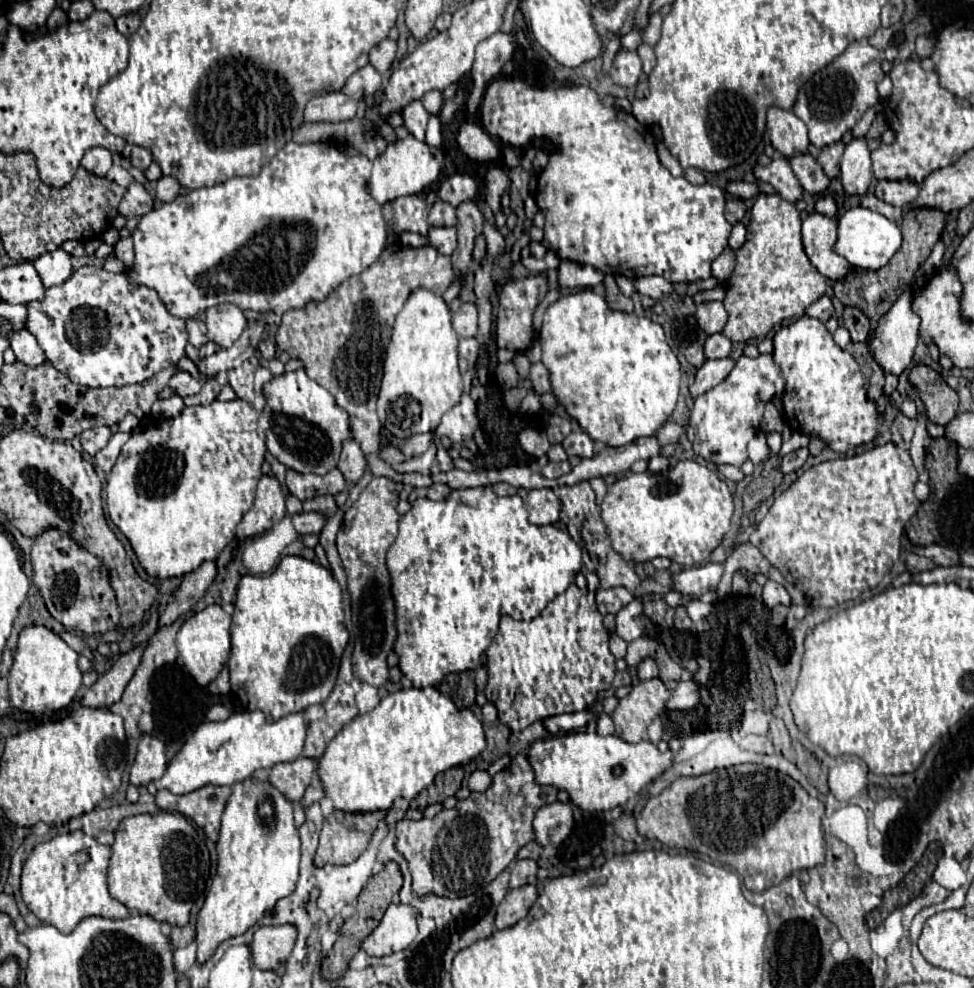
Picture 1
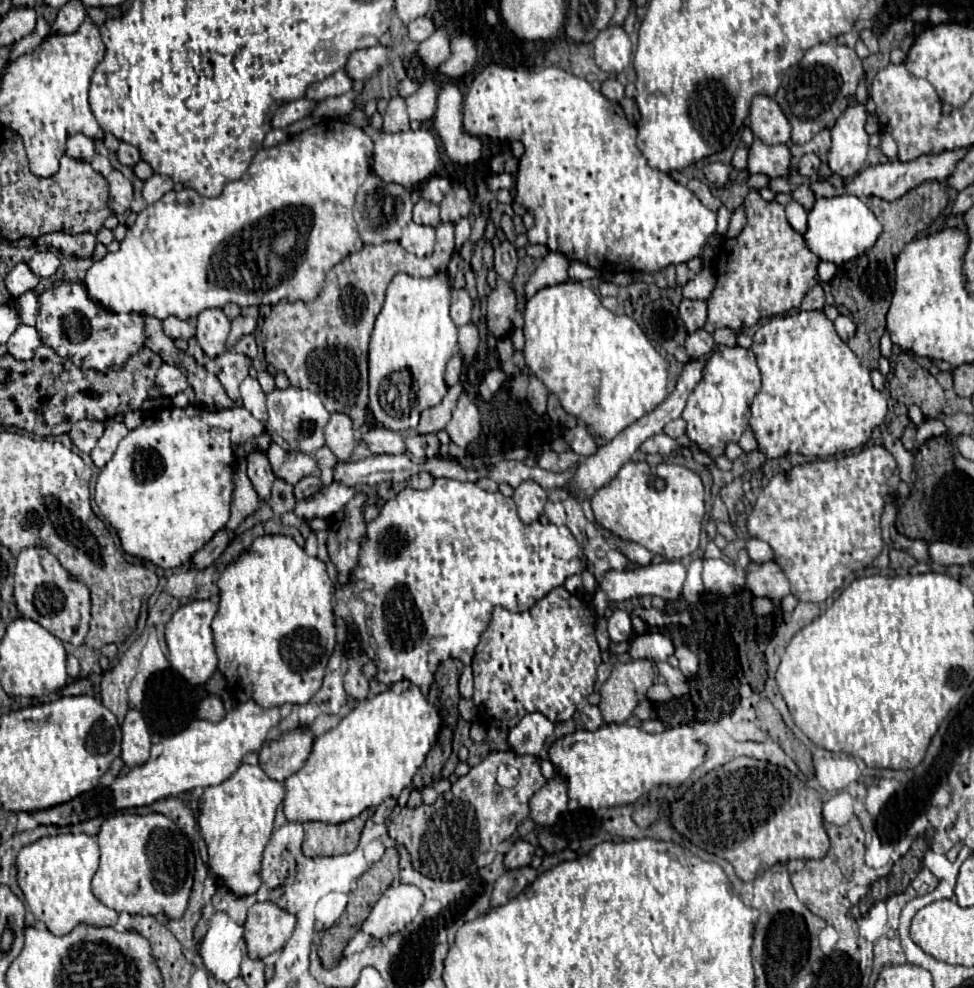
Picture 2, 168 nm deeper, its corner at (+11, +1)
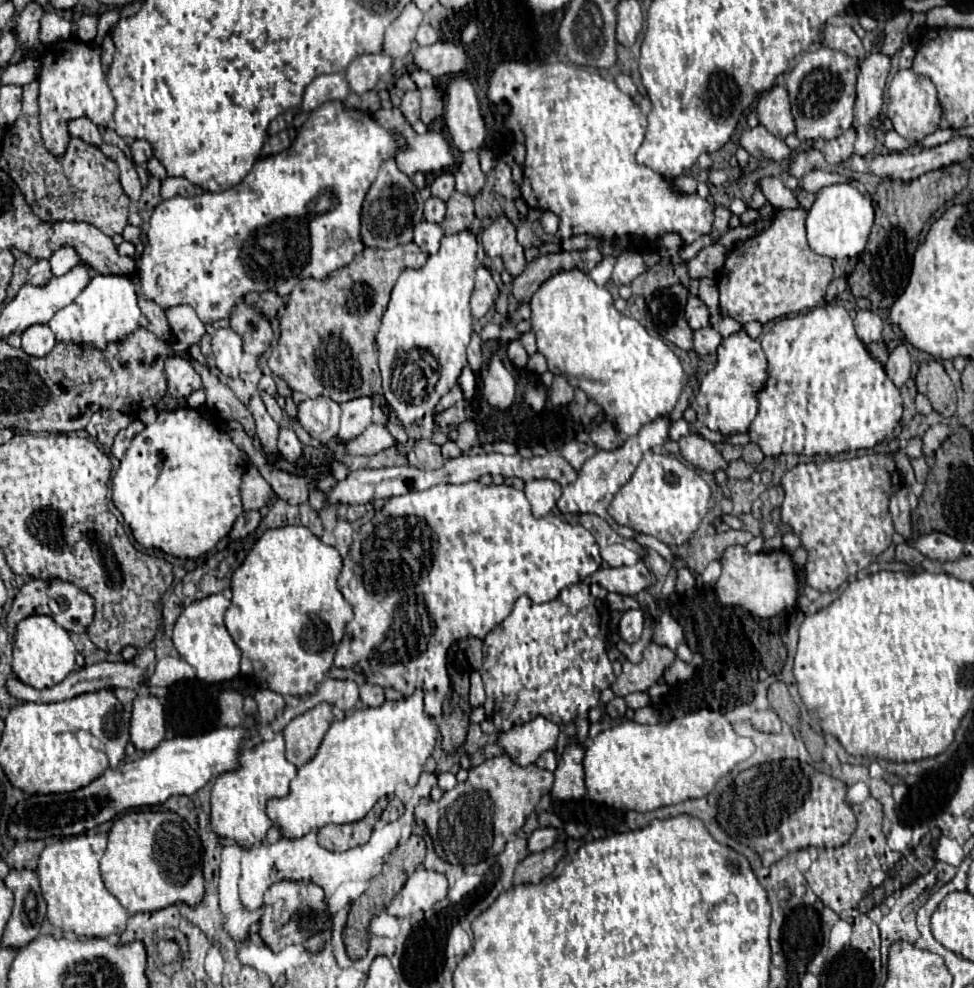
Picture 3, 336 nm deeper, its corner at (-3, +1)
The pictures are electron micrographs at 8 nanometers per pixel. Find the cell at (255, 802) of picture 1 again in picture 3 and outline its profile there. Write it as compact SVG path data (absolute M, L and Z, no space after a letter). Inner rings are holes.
M276 734L274 740L262 742L252 750L242 750L242 768L236 772L220 774L212 786L212 826L220 838L234 840L240 848L250 848L262 842L274 826L266 814L266 804L272 798L284 798L290 792L290 780L296 776L296 766L284 758L284 738Z

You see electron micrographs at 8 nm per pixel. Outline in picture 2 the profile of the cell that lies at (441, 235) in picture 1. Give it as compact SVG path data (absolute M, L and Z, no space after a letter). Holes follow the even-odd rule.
M410 222L404 228L400 244L416 256L430 256L434 252L434 242L436 242L434 236L436 236L436 232L432 226L422 226L422 224Z

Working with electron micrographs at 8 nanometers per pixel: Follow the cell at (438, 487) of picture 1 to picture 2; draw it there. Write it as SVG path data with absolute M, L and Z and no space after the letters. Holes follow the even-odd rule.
M418 472L418 474L414 474L414 476L408 480L408 486L418 488L418 490L424 490L424 488L432 486L432 482L434 482L434 478L430 476L430 472Z

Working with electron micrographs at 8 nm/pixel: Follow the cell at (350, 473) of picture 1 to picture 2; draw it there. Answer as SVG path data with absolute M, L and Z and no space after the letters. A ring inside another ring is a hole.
M332 412L324 434L326 434L326 446L336 454L340 462L352 454L356 440L354 440L354 426L350 416L342 412Z

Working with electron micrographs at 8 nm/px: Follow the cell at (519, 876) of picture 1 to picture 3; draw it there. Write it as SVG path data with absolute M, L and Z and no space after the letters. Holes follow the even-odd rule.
M538 828L532 832L528 838L528 852L538 852L538 850L548 850L556 842L556 830L554 828Z

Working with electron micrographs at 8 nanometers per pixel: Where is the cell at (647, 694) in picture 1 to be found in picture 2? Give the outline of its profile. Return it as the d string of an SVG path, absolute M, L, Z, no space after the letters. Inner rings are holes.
M652 660L618 662L612 668L610 678L600 688L602 716L606 722L626 722L640 700L646 698L646 690L654 684L656 664Z

